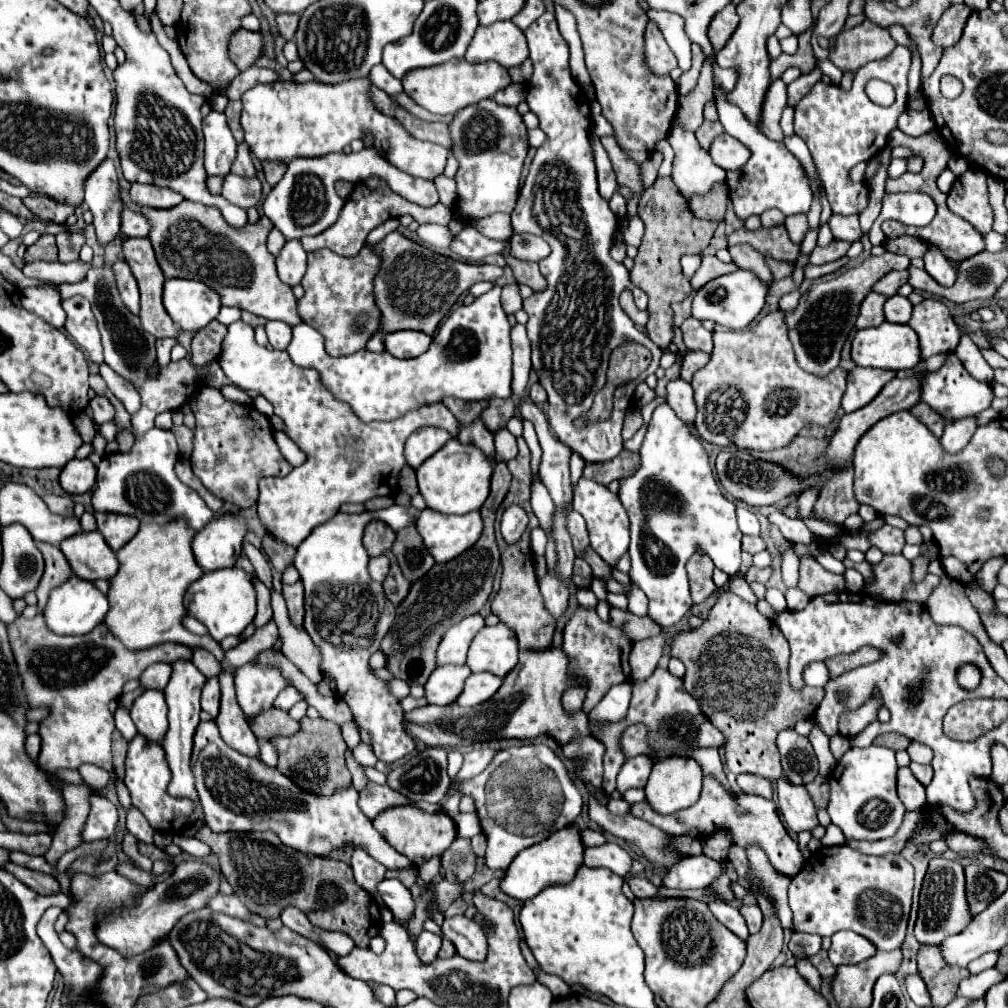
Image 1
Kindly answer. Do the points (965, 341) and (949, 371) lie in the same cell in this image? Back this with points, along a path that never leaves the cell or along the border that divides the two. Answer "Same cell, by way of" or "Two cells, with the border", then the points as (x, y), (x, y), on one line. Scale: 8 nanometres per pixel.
Two cells, with the border (955, 352), (956, 356), (958, 356), (958, 358), (962, 361), (964, 368), (966, 368), (966, 370), (976, 380), (984, 381), (988, 384), (991, 384)

